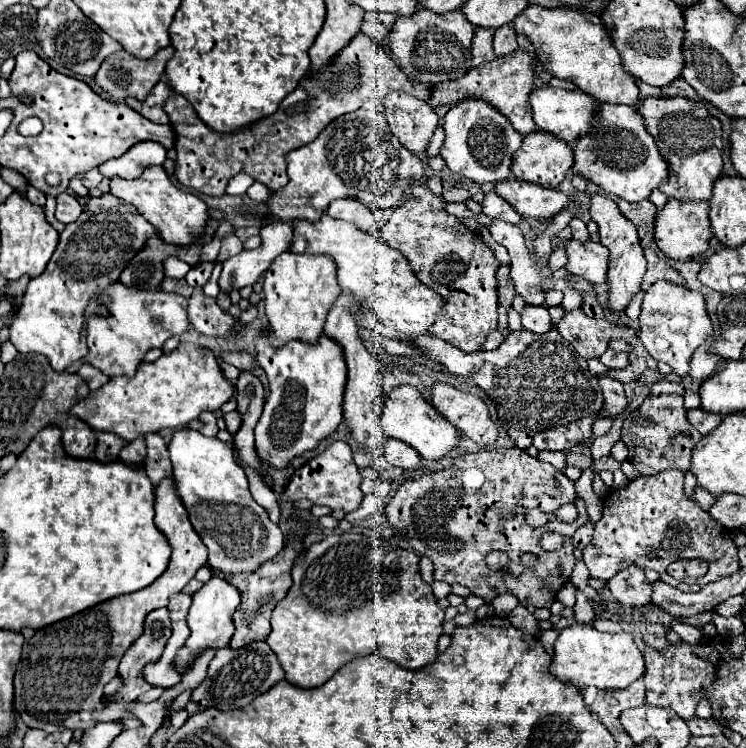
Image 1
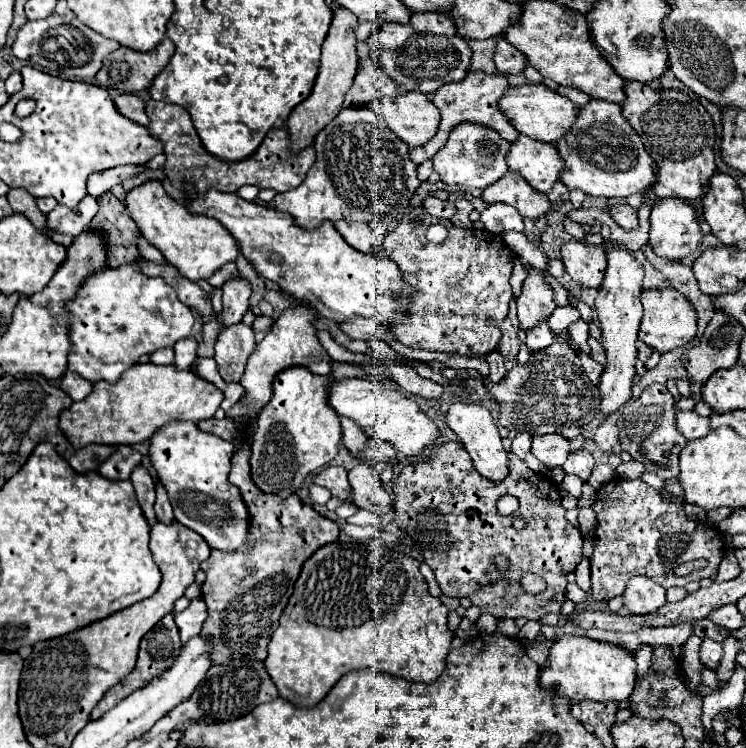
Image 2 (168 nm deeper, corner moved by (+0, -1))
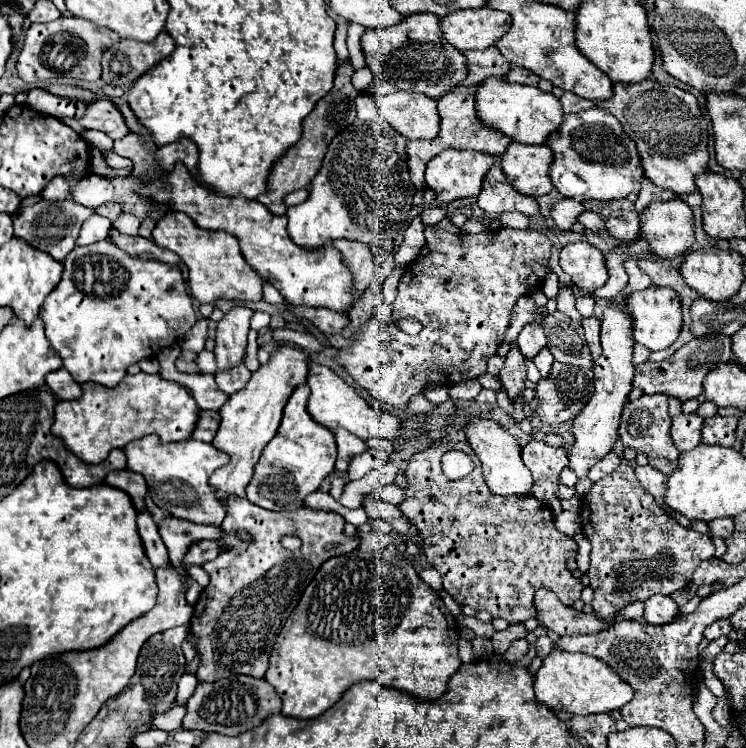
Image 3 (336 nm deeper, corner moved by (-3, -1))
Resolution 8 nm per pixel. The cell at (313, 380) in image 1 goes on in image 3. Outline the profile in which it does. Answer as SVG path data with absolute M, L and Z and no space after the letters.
M300 386L296 390L296 394L288 400L286 408L284 408L284 418L282 424L278 428L278 434L266 444L266 448L262 450L260 462L256 466L254 478L252 482L246 486L246 498L264 508L264 510L298 510L304 502L304 498L308 494L312 494L314 490L320 488L320 482L334 472L334 462L336 462L336 442L332 440L332 432L326 428L320 428L312 418L308 418L306 414L306 400L308 400L308 386Z

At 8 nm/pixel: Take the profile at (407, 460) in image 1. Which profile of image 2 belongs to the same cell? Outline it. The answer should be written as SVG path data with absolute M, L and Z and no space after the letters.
M371 438L369 448L367 448L367 458L373 462L393 462L397 460L397 450L385 440Z

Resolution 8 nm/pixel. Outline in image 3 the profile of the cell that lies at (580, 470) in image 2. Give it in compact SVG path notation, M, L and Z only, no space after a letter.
M608 306L604 316L602 316L602 356L598 362L594 362L594 394L590 402L582 408L582 412L574 418L572 424L572 434L574 434L574 444L568 454L570 458L570 468L576 472L578 478L586 478L590 468L602 460L616 444L618 440L618 424L620 424L620 414L622 408L628 400L628 392L632 390L632 322L628 316L628 310L620 306Z

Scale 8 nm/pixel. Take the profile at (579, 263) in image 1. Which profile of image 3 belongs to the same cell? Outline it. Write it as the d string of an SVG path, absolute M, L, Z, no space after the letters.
M572 242L560 250L560 268L586 294L592 294L608 280L604 254L588 242Z

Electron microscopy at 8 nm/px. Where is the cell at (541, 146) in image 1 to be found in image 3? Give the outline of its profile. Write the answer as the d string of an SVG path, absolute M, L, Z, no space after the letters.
M512 142L502 154L502 170L506 180L518 192L526 196L544 196L554 186L548 180L548 164L552 164L552 152L548 146L528 146Z

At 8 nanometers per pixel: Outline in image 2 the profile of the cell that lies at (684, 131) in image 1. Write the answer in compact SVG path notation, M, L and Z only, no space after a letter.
M627 82L623 116L643 138L645 150L657 162L657 180L651 186L657 198L697 200L709 192L709 180L715 174L717 132L709 112L697 98L679 90L657 90L641 82Z

